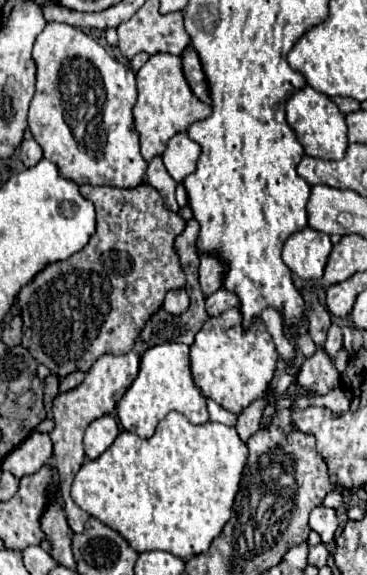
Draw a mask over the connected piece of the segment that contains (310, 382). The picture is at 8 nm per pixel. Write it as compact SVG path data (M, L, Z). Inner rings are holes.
M319 348L315 356L303 362L297 384L307 392L307 396L325 396L335 384L339 384L339 372L325 350Z

